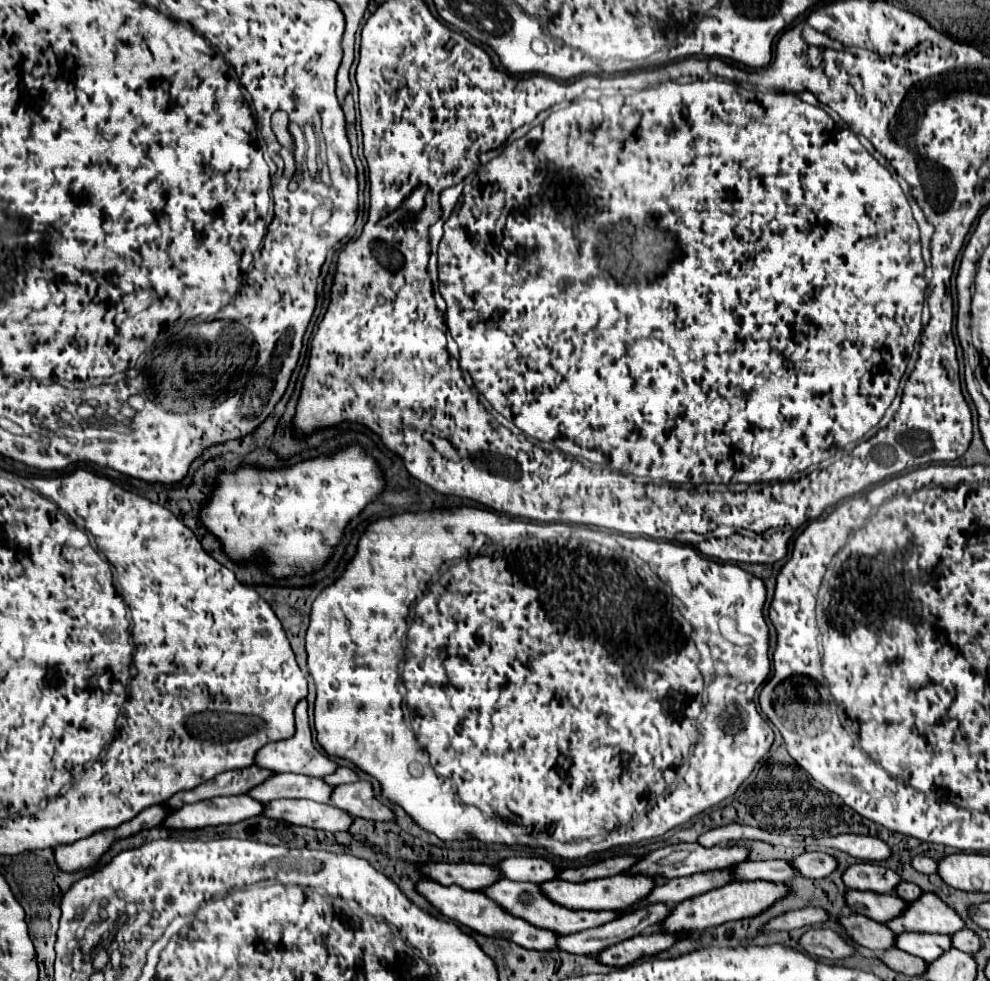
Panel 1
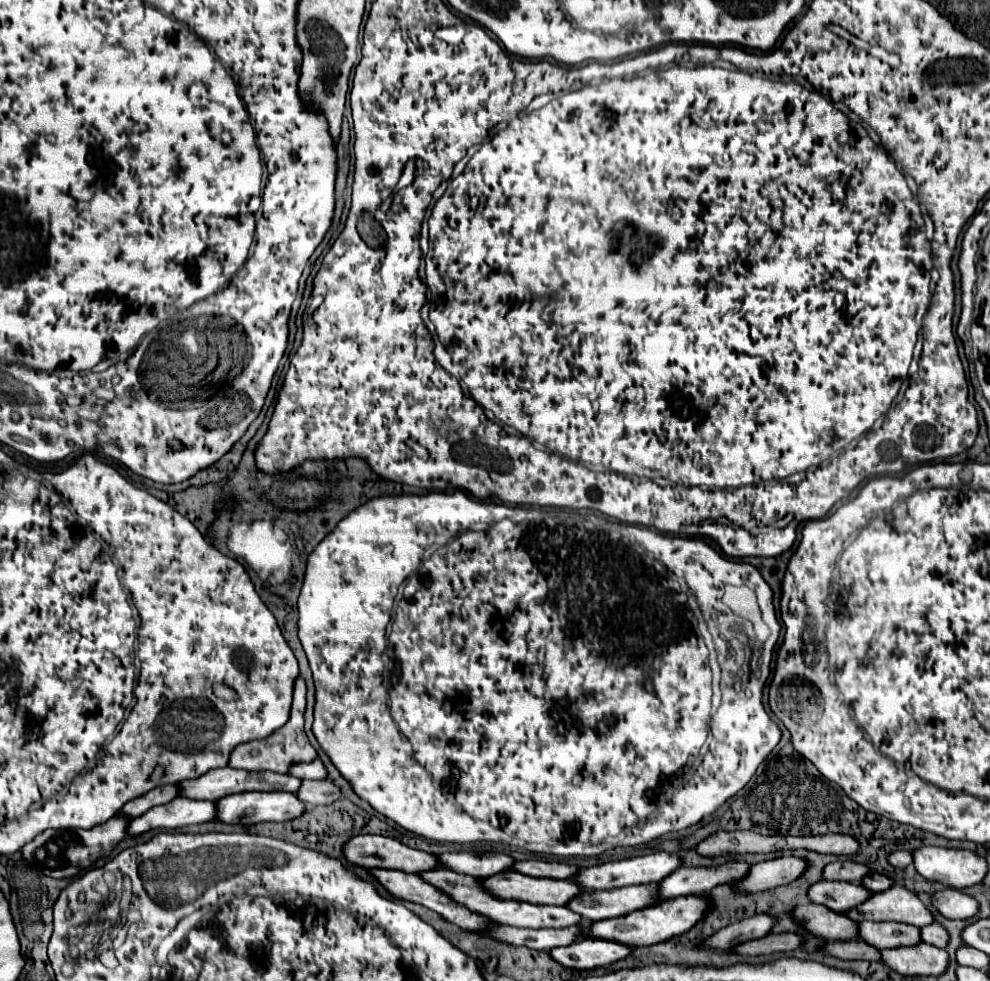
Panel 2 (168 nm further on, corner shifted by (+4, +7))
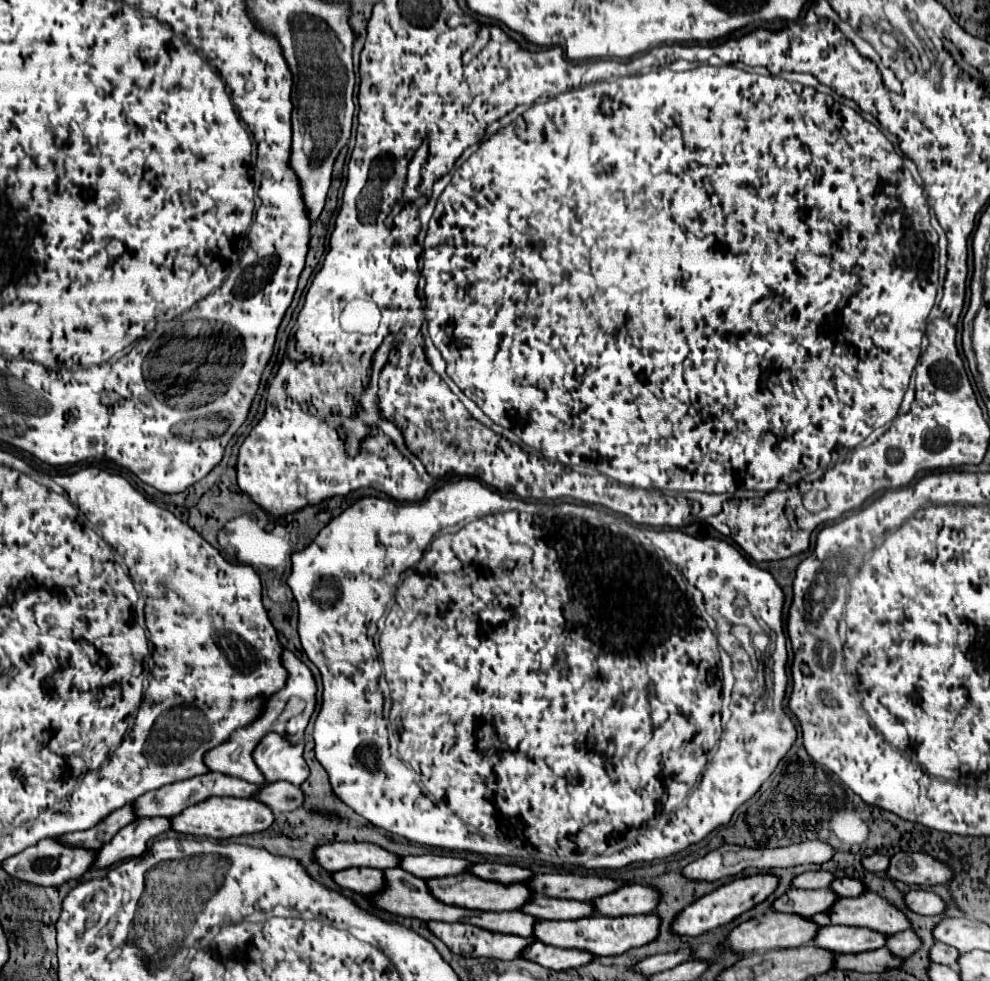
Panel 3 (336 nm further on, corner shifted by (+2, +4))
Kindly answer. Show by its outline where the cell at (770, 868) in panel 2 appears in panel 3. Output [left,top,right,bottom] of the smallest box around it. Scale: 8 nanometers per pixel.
[671,875,777,937]

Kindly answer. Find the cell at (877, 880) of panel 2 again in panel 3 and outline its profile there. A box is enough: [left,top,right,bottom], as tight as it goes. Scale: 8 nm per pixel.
[831,879,863,897]

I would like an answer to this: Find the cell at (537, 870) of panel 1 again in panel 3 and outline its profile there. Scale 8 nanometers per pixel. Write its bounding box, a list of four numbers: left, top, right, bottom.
[399,855,469,879]

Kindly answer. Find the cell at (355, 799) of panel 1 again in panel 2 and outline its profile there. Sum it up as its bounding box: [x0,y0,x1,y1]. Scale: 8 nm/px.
[297,780,341,806]

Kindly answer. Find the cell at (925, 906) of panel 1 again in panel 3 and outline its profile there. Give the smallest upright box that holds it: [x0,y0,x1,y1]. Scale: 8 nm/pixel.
[811,893,909,935]

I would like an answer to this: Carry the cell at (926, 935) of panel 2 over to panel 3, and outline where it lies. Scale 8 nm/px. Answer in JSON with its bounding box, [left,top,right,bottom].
[885,929,921,957]

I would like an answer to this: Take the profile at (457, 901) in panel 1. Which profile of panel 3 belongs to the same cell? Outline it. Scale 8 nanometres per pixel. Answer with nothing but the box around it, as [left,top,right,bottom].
[333,867,383,895]

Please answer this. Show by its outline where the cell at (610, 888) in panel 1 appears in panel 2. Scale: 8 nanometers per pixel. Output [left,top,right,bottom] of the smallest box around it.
[485,872,581,904]

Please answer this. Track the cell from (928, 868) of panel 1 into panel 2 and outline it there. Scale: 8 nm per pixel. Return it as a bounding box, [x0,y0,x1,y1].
[889,852,913,868]

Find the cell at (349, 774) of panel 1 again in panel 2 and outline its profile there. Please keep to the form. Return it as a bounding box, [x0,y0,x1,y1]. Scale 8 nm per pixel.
[289,758,327,780]

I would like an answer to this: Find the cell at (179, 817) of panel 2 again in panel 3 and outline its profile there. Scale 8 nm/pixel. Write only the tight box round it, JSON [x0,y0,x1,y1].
[91,819,171,869]

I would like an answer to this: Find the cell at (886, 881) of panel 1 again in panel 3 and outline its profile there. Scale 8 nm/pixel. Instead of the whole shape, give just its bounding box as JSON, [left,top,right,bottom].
[791,871,833,889]

